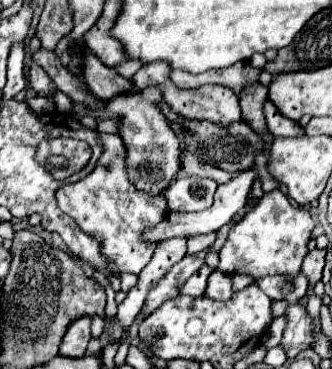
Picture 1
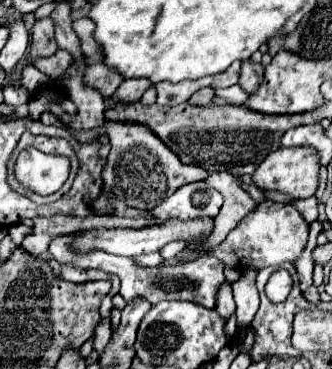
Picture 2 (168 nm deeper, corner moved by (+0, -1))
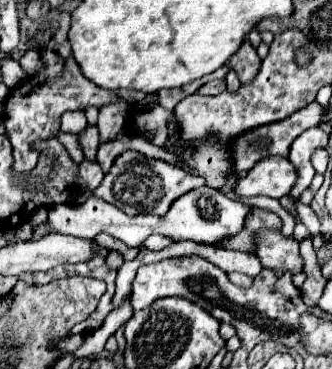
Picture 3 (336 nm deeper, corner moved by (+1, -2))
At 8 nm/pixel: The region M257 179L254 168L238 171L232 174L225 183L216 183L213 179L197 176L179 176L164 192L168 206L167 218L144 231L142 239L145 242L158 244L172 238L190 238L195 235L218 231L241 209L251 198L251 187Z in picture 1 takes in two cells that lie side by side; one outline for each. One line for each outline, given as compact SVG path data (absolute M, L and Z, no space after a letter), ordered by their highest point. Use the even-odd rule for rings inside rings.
M254 168L232 174L229 181L218 184L214 194L213 205L207 210L168 212L167 218L163 222L144 231L142 239L145 242L158 244L167 239L190 238L195 235L218 231L232 219L239 209L245 207L245 203L251 198L251 187L253 187L255 179L257 179L257 174Z
M179 176L164 192L168 212L204 211L214 202L218 183L197 176Z

